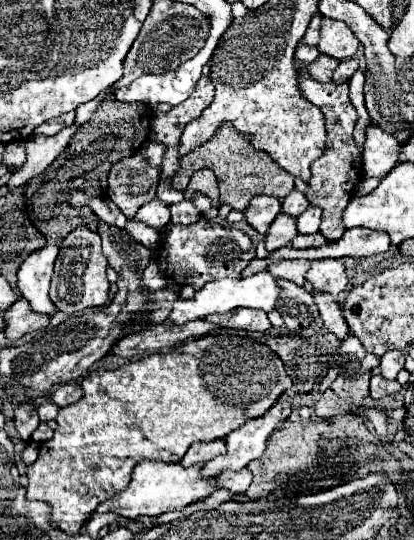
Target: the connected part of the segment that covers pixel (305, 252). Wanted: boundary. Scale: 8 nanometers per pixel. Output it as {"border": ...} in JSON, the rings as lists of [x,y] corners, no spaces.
{"border":[[[354,227],[348,229],[338,241],[326,243],[316,249],[292,249],[282,247],[272,251],[266,259],[254,259],[248,263],[248,267],[242,271],[242,277],[254,275],[258,271],[264,271],[266,265],[280,261],[280,259],[326,259],[326,257],[342,257],[342,255],[354,255],[354,257],[368,257],[368,255],[378,255],[388,251],[390,247],[390,237],[384,231],[368,229],[368,227]]]}

